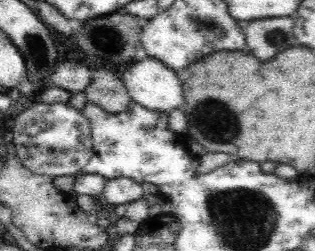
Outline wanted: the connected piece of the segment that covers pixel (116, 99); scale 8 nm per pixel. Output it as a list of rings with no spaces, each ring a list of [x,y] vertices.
[[[109,70],[93,71],[92,81],[83,92],[90,104],[100,106],[109,114],[127,110],[132,102],[124,82]]]

